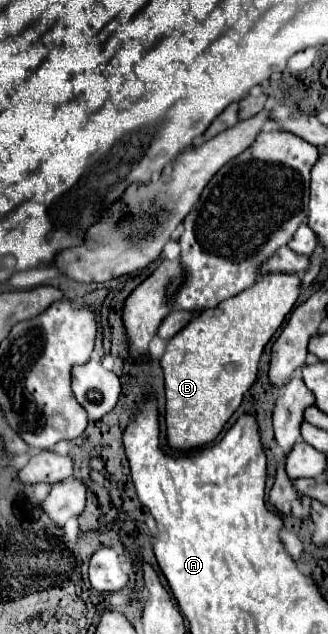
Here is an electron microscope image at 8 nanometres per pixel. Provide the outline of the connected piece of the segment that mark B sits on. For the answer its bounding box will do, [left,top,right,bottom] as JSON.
[157,273,301,449]

